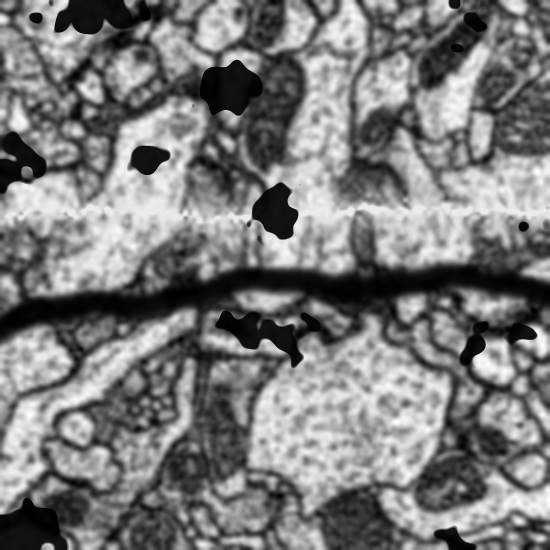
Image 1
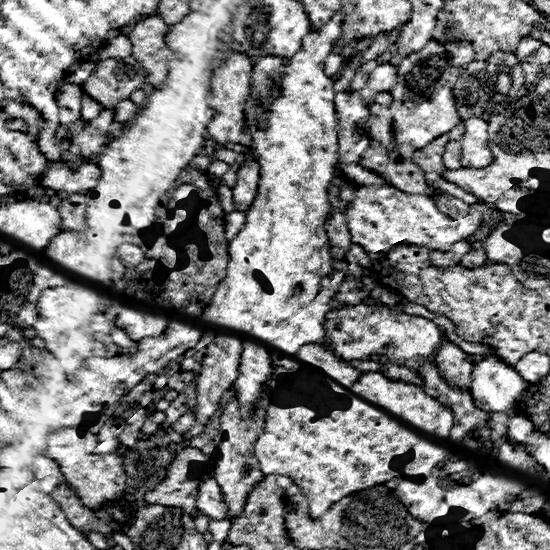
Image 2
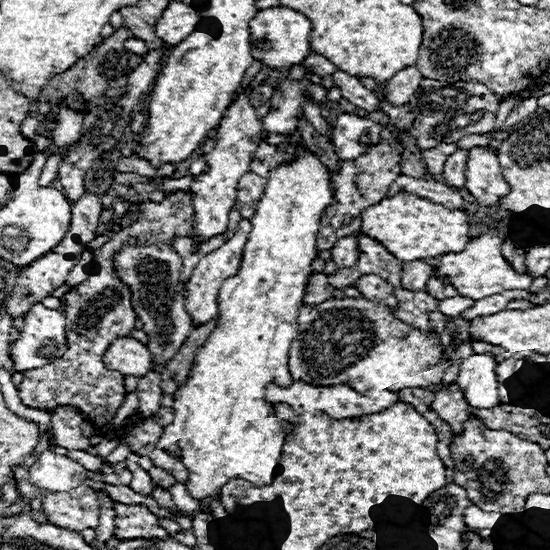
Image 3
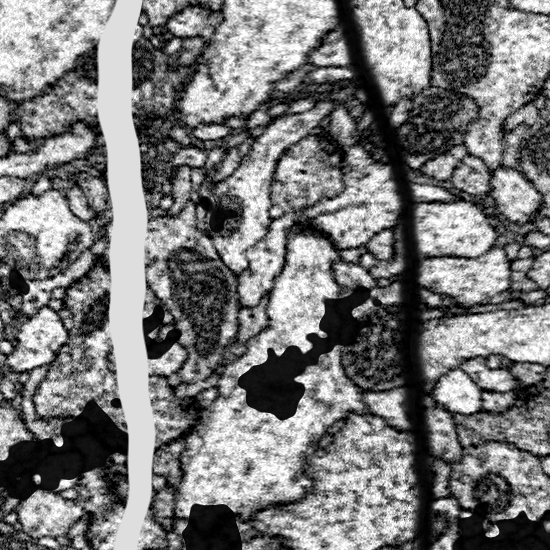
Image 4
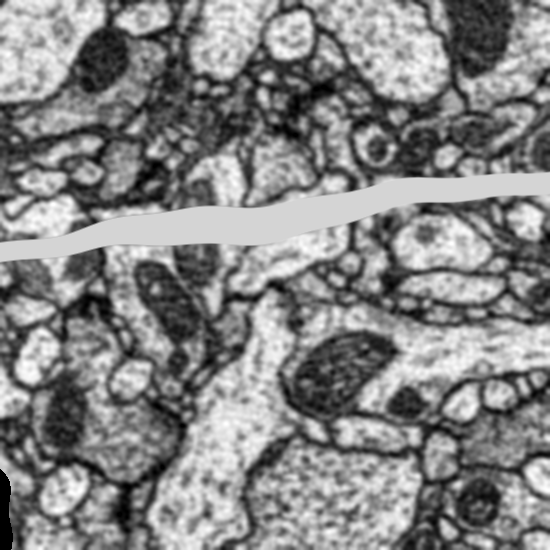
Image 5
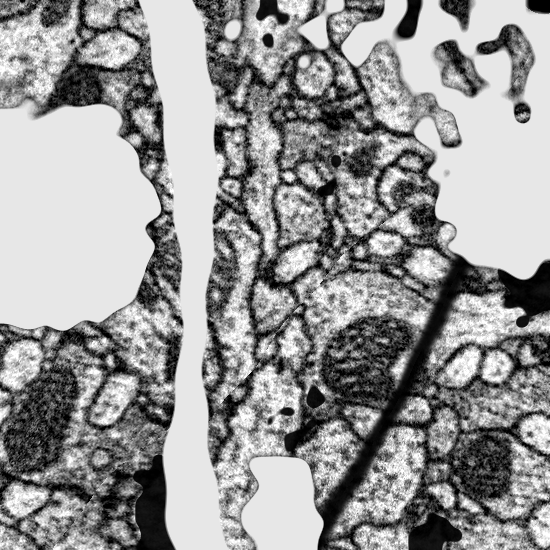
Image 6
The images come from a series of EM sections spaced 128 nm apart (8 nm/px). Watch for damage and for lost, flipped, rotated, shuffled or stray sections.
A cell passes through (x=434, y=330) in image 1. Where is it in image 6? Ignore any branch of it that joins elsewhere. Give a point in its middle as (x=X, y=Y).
(x=441, y=437)

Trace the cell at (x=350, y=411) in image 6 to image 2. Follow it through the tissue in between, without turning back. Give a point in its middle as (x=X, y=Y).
(x=276, y=262)

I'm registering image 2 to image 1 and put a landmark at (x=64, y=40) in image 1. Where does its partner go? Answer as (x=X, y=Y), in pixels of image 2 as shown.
(x=50, y=48)

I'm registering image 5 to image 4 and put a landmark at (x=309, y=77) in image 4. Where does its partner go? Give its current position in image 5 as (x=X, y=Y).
(x=264, y=64)

